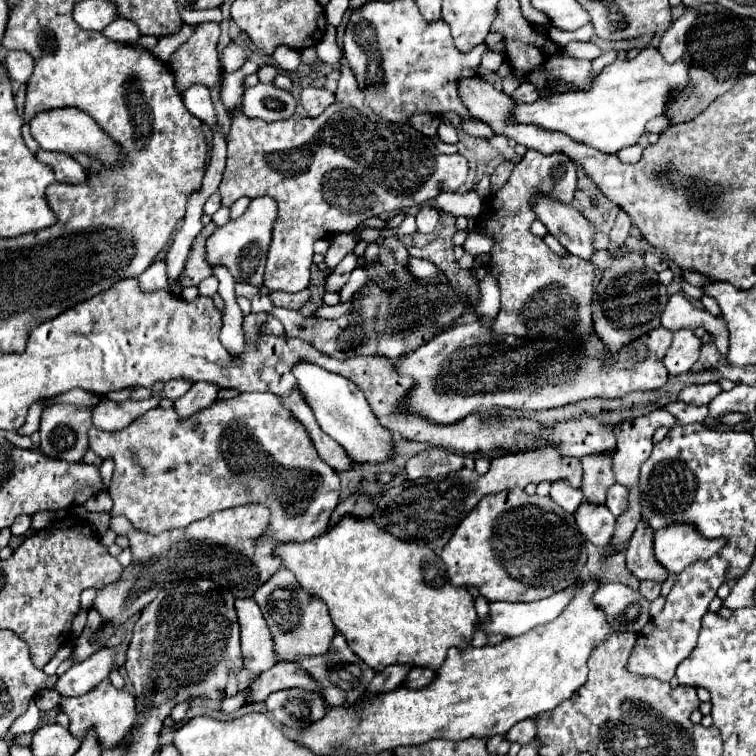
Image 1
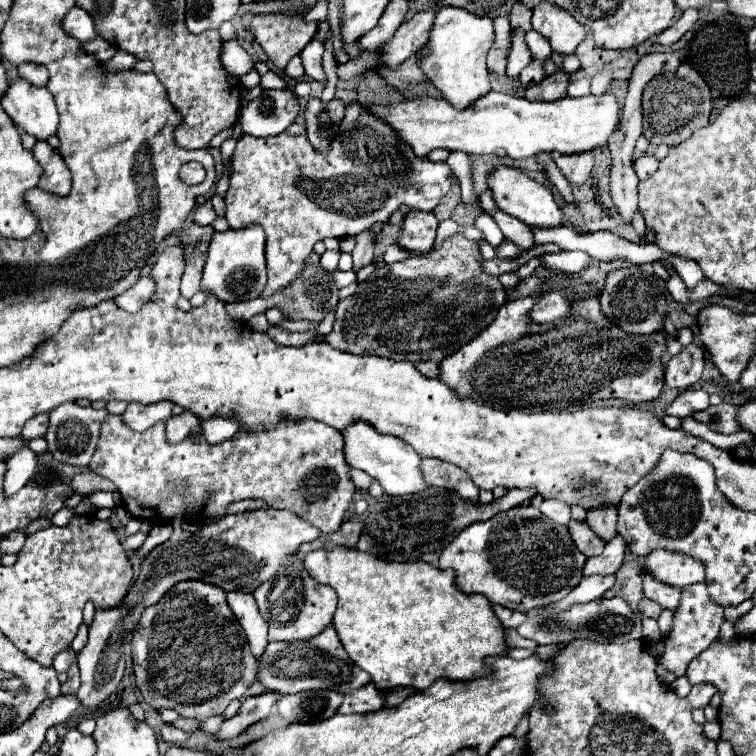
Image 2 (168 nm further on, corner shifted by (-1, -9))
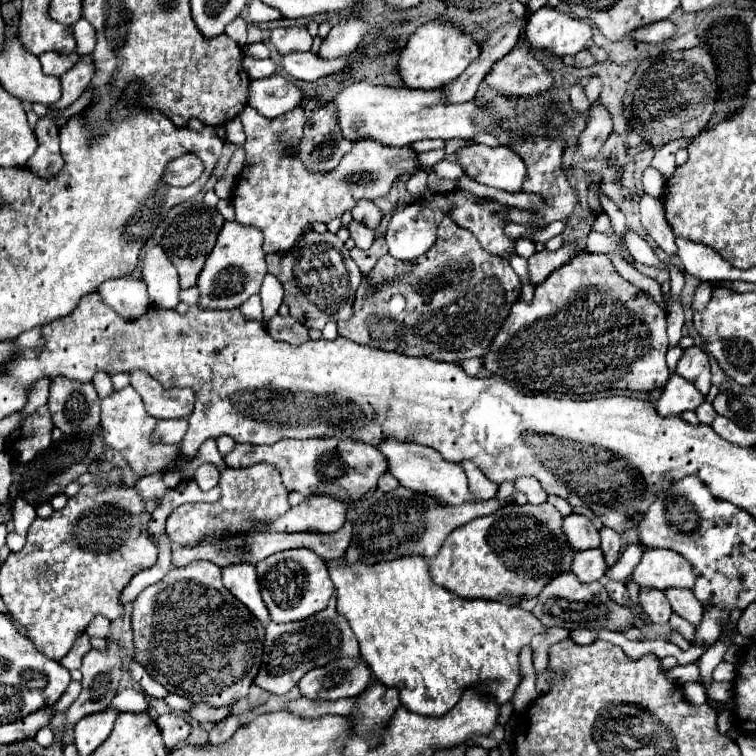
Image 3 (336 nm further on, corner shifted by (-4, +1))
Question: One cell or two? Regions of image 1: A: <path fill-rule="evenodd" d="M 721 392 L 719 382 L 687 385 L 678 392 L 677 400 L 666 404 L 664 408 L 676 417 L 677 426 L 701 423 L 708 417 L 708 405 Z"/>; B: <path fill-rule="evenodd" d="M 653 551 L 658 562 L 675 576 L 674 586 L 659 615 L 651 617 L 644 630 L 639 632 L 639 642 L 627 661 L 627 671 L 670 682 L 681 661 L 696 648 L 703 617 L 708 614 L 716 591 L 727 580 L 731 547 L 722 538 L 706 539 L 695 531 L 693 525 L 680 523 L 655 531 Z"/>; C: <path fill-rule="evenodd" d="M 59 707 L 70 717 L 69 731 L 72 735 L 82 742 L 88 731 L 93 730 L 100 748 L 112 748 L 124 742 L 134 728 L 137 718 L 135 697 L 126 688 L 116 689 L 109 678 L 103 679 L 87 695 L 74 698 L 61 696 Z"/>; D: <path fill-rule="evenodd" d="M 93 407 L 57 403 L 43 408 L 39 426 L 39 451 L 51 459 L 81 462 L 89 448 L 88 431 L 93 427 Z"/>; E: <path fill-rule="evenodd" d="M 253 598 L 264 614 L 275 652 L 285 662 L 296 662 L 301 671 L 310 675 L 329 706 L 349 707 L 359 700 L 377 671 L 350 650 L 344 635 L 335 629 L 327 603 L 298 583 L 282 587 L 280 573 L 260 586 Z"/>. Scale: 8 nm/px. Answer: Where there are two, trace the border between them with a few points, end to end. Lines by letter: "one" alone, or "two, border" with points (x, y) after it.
A: two, border (677, 400), (695, 405), (705, 404), (707, 406)
B: two, border (725, 544), (713, 555), (705, 560), (692, 562), (675, 576)
C: one
D: one
E: two, border (336, 630), (326, 652), (323, 654), (300, 653), (295, 661)

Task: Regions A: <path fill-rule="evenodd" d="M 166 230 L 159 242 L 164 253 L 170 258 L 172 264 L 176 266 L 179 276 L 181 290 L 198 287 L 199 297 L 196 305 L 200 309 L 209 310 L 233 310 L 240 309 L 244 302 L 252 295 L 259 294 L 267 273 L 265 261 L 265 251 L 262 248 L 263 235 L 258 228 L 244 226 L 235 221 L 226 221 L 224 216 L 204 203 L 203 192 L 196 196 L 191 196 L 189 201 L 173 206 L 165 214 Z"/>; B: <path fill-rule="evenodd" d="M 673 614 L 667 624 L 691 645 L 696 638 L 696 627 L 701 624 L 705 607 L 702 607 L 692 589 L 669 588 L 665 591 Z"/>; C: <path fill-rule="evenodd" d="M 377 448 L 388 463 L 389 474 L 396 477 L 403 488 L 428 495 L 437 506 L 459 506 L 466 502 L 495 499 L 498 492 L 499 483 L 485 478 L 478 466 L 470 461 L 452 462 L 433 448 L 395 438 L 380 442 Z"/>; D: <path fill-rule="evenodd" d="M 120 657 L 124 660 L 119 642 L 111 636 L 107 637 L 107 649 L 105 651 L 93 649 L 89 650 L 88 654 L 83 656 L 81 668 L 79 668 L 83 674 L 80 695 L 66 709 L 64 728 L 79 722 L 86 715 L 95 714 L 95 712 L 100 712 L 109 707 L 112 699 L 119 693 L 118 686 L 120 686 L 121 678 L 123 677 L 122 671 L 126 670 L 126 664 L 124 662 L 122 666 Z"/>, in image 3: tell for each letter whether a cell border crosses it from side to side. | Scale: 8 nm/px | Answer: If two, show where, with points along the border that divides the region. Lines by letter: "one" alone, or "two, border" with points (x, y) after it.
A: two, border (226, 221), (217, 234), (213, 248), (205, 258), (195, 285)
B: two, border (673, 613), (677, 613), (695, 627)
C: two, border (458, 463), (465, 473), (469, 489), (480, 499)
D: one

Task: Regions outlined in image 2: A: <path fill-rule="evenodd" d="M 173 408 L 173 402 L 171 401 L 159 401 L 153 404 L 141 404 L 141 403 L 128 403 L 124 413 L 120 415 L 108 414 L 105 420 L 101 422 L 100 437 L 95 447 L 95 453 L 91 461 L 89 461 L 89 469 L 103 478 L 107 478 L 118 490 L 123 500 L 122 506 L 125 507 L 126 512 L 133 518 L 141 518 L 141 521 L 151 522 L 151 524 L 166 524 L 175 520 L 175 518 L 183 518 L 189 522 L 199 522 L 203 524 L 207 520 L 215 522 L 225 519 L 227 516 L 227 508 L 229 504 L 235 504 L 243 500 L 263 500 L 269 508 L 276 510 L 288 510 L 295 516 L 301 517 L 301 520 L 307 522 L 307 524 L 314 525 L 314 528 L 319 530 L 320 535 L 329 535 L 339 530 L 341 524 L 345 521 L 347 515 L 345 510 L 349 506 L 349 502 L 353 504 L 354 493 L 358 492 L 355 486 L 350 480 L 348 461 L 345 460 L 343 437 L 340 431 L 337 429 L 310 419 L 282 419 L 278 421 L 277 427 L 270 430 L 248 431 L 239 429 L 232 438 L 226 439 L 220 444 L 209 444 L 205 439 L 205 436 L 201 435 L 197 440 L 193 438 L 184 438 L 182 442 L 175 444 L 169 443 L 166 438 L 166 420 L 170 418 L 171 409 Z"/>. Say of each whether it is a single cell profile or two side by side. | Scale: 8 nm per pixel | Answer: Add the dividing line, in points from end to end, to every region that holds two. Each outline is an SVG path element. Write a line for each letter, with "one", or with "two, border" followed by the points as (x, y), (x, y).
A: two, border (121, 416), (121, 420), (128, 427), (140, 432), (151, 427), (156, 422), (165, 422)

